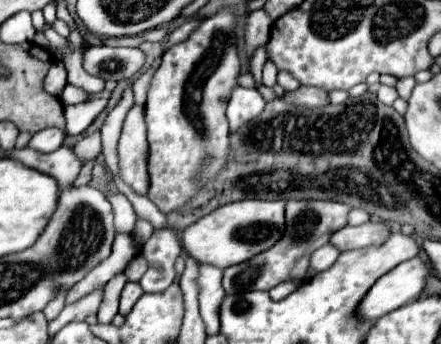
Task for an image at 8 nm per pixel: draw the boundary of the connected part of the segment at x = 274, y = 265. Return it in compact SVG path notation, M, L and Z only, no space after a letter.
M289 199L287 201L287 209L285 209L285 217L287 217L287 229L283 239L273 245L269 251L255 255L253 259L227 267L223 271L223 289L227 295L235 295L235 293L247 293L247 291L269 291L271 287L275 287L277 283L295 279L295 281L303 281L303 277L309 271L309 259L311 253L319 247L323 247L327 243L327 237L331 237L337 229L347 225L347 215L349 215L351 207L339 201L321 201L321 199L313 199L313 201L297 201L297 199Z

